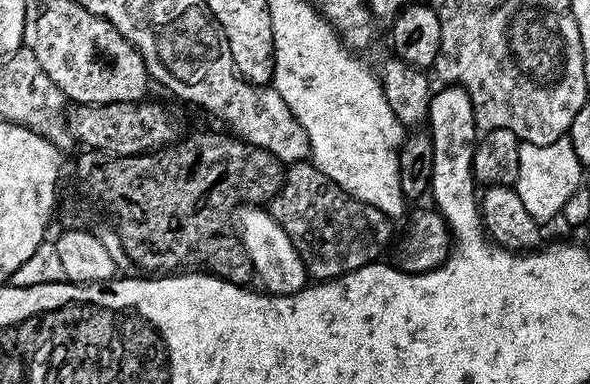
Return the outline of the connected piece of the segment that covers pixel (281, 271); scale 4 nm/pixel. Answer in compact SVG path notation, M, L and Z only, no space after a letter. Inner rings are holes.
M243 205L237 211L237 234L239 240L245 245L249 253L249 261L253 261L253 269L258 282L263 282L262 290L273 295L292 295L303 287L308 286L309 276L297 249L293 249L293 241L289 241L289 233L277 225L277 221L271 216L270 210L263 205Z

